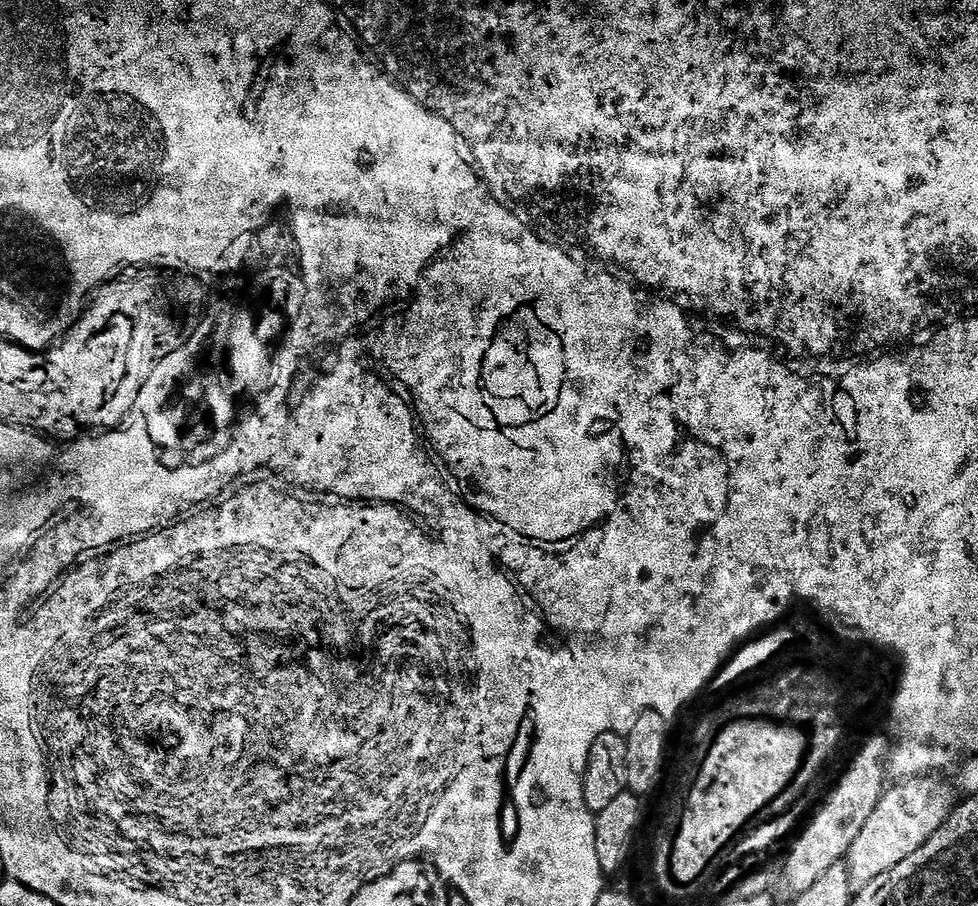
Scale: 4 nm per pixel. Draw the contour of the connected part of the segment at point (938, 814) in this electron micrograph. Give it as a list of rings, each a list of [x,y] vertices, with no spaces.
[[[935,775],[918,776],[897,784],[900,784],[897,788],[892,786],[885,791],[878,806],[874,806],[874,814],[870,814],[866,826],[862,826],[862,834],[858,834],[858,838],[854,838],[854,846],[850,846],[846,865],[853,889],[864,888],[874,882],[878,874],[886,874],[886,870],[894,870],[898,862],[906,862],[906,858],[910,858],[918,846],[926,846],[928,839],[952,813],[954,788],[947,779]]]

